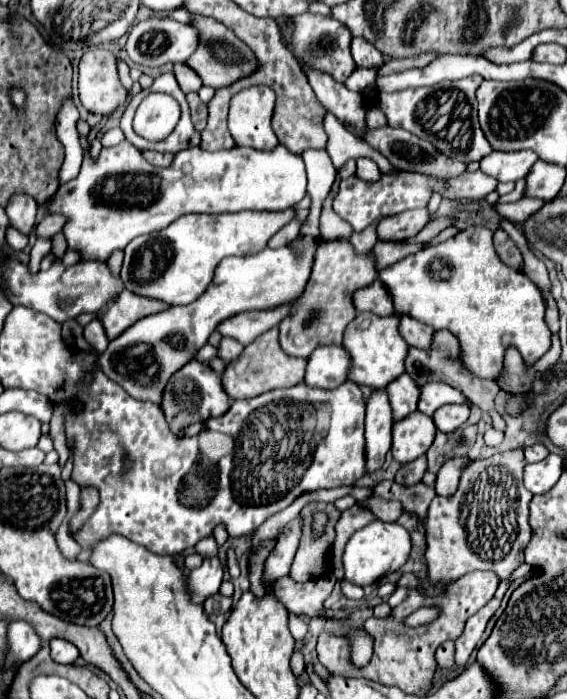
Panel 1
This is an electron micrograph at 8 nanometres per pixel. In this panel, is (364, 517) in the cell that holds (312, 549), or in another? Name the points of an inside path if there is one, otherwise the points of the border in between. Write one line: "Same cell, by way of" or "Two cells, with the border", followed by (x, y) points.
Two cells, with the border (332, 574), (332, 548), (336, 539), (336, 524), (340, 519), (341, 511)

